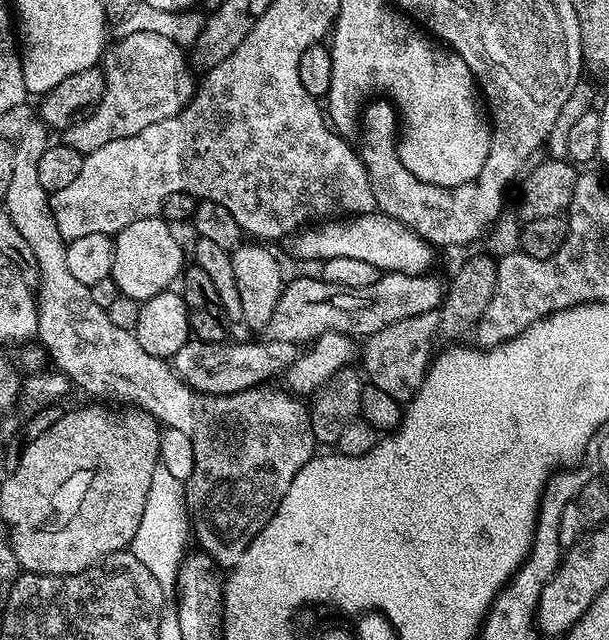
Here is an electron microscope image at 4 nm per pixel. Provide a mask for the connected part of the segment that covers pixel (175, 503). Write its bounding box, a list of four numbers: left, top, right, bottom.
[131,464,191,596]

